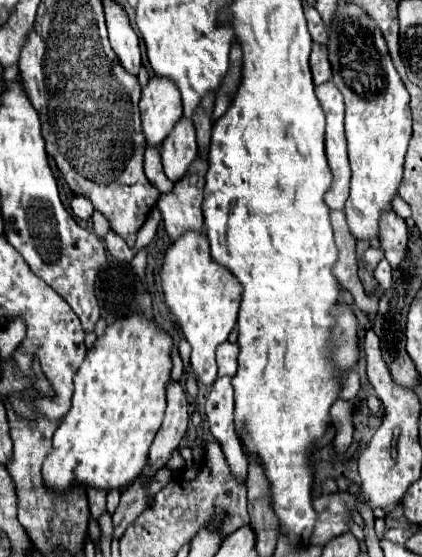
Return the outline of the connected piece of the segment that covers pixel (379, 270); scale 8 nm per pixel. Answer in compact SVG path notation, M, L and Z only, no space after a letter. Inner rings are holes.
M385 258L377 264L373 276L375 276L375 280L379 282L381 288L385 288L385 290L389 288L389 284L391 284L391 266L389 266L389 262Z

